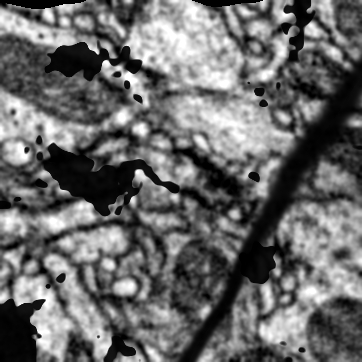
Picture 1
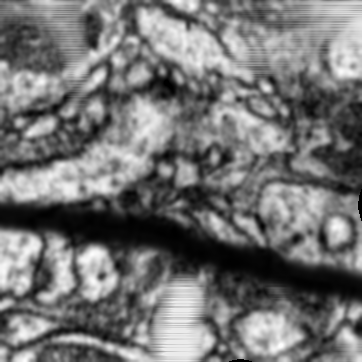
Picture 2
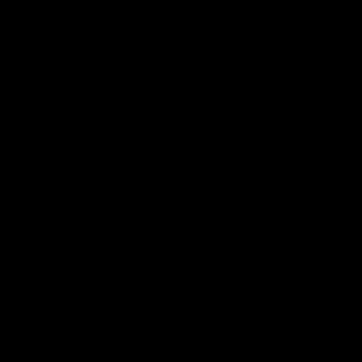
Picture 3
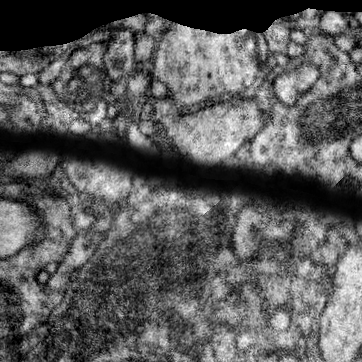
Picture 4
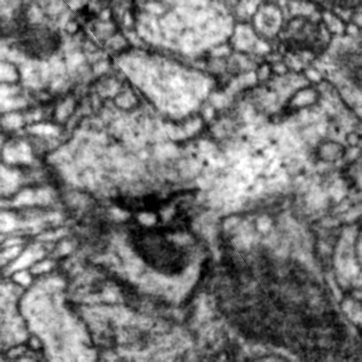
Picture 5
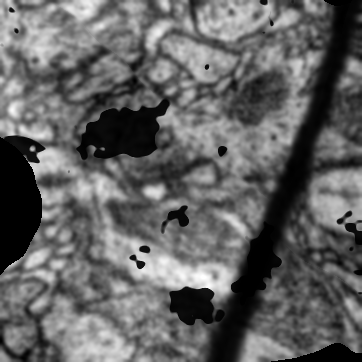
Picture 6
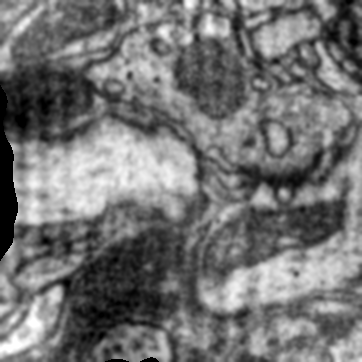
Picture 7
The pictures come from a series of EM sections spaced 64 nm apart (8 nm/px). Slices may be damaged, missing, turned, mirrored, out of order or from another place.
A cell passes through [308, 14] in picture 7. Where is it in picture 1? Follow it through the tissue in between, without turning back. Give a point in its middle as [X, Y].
[239, 130]

